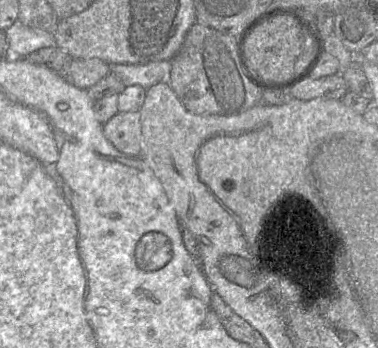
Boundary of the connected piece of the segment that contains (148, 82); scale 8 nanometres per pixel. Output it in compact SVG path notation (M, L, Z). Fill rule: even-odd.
M171 61L147 64L110 64L110 73L121 79L125 87L140 85L148 89L158 83L170 83Z

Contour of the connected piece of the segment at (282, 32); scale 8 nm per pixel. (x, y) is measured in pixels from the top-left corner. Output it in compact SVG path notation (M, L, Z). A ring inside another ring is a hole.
M289 15L275 16L258 26L247 38L244 45L247 65L264 82L284 85L295 75L295 66L301 54L301 31Z

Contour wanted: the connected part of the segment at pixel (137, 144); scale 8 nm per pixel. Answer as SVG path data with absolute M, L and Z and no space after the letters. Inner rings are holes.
M118 111L103 124L102 129L104 136L118 151L128 156L141 155L140 111Z

